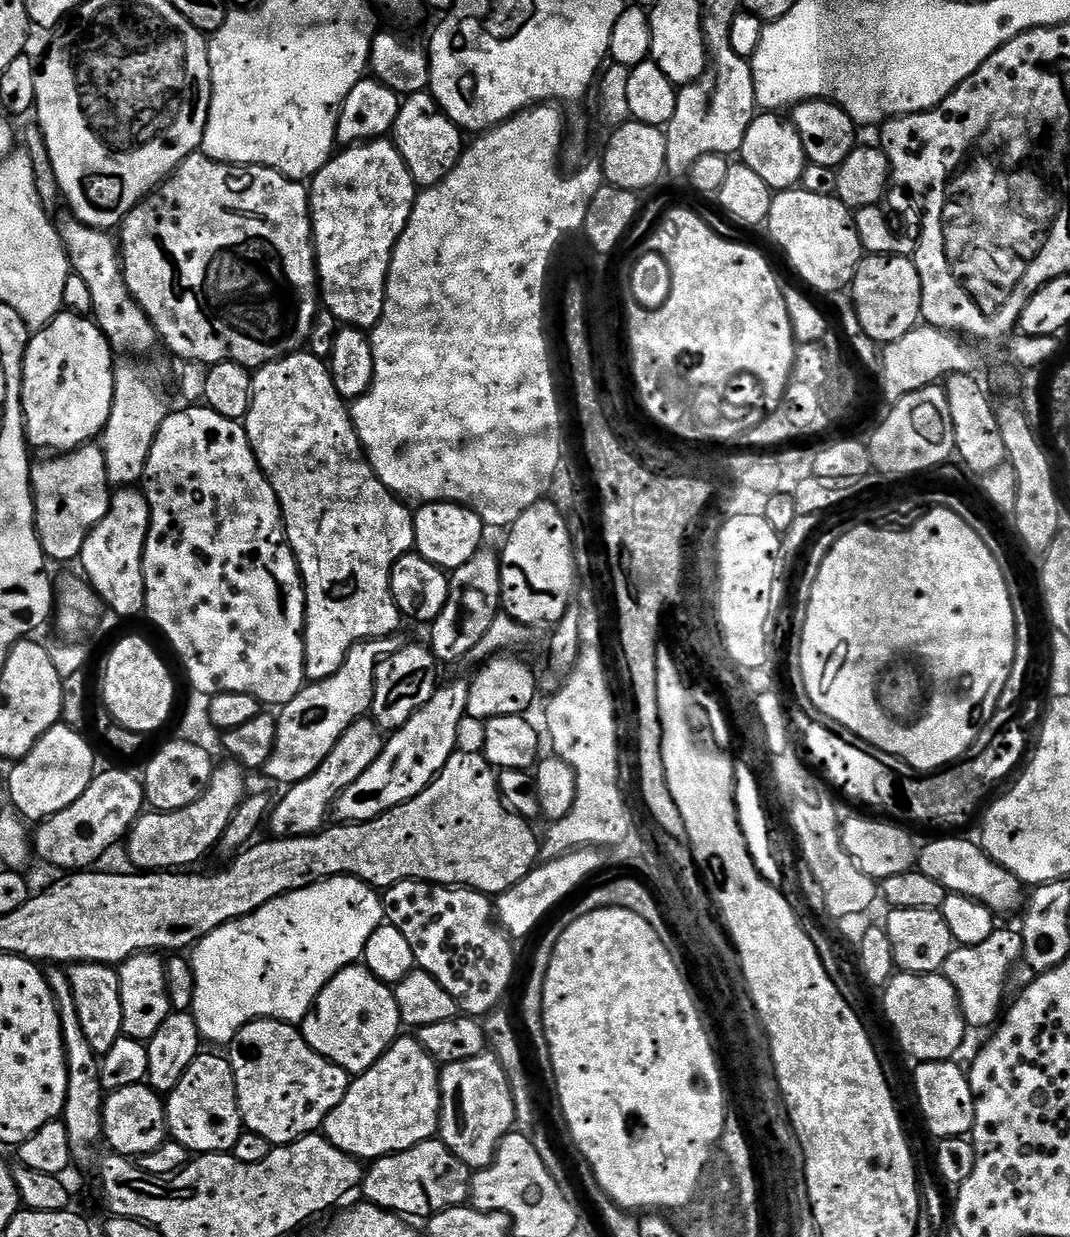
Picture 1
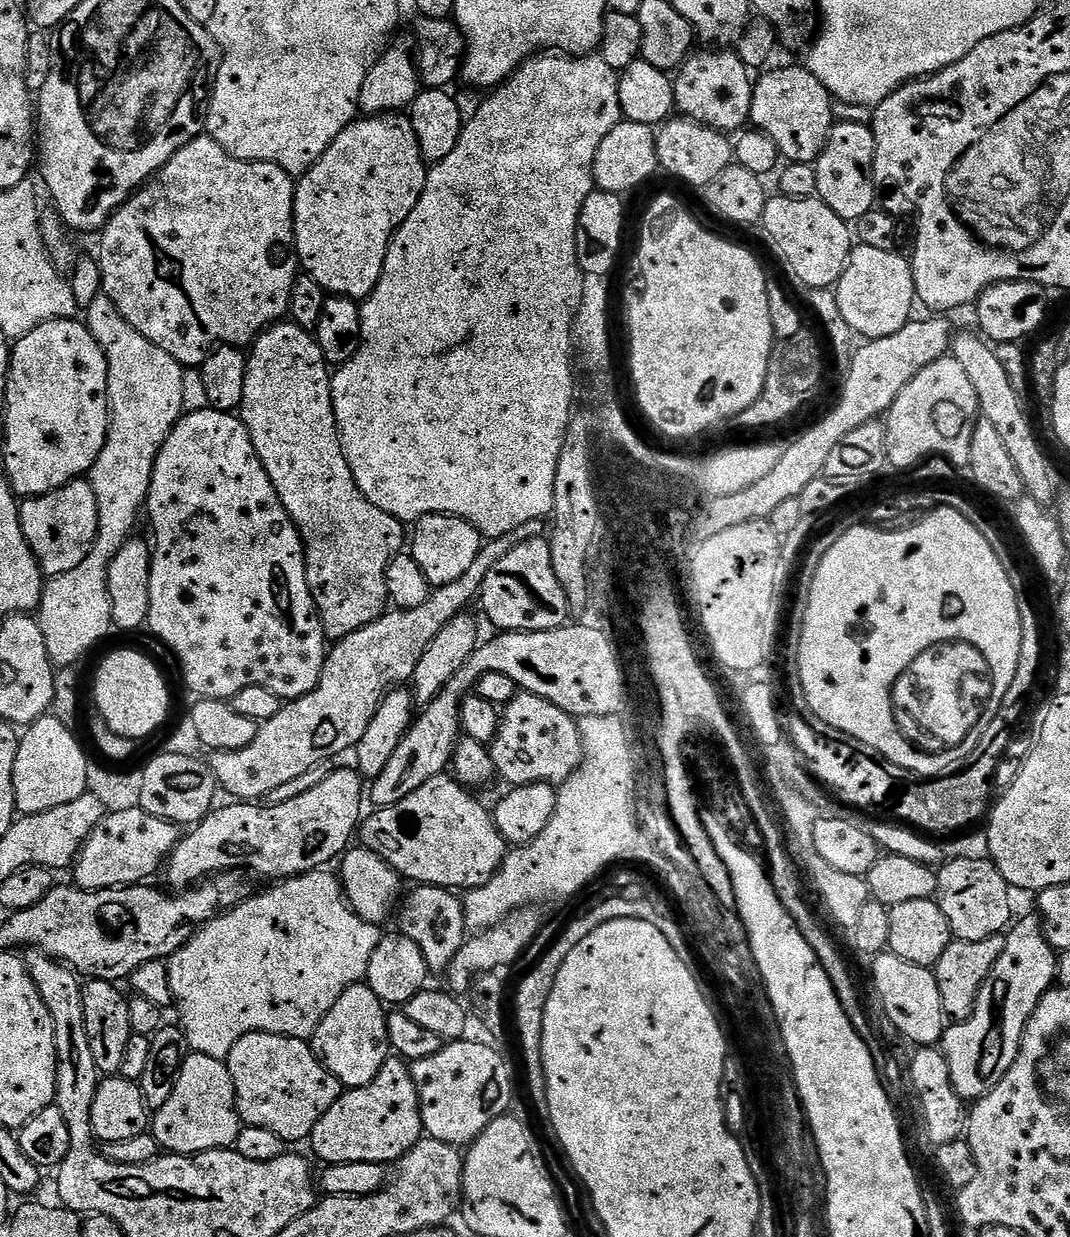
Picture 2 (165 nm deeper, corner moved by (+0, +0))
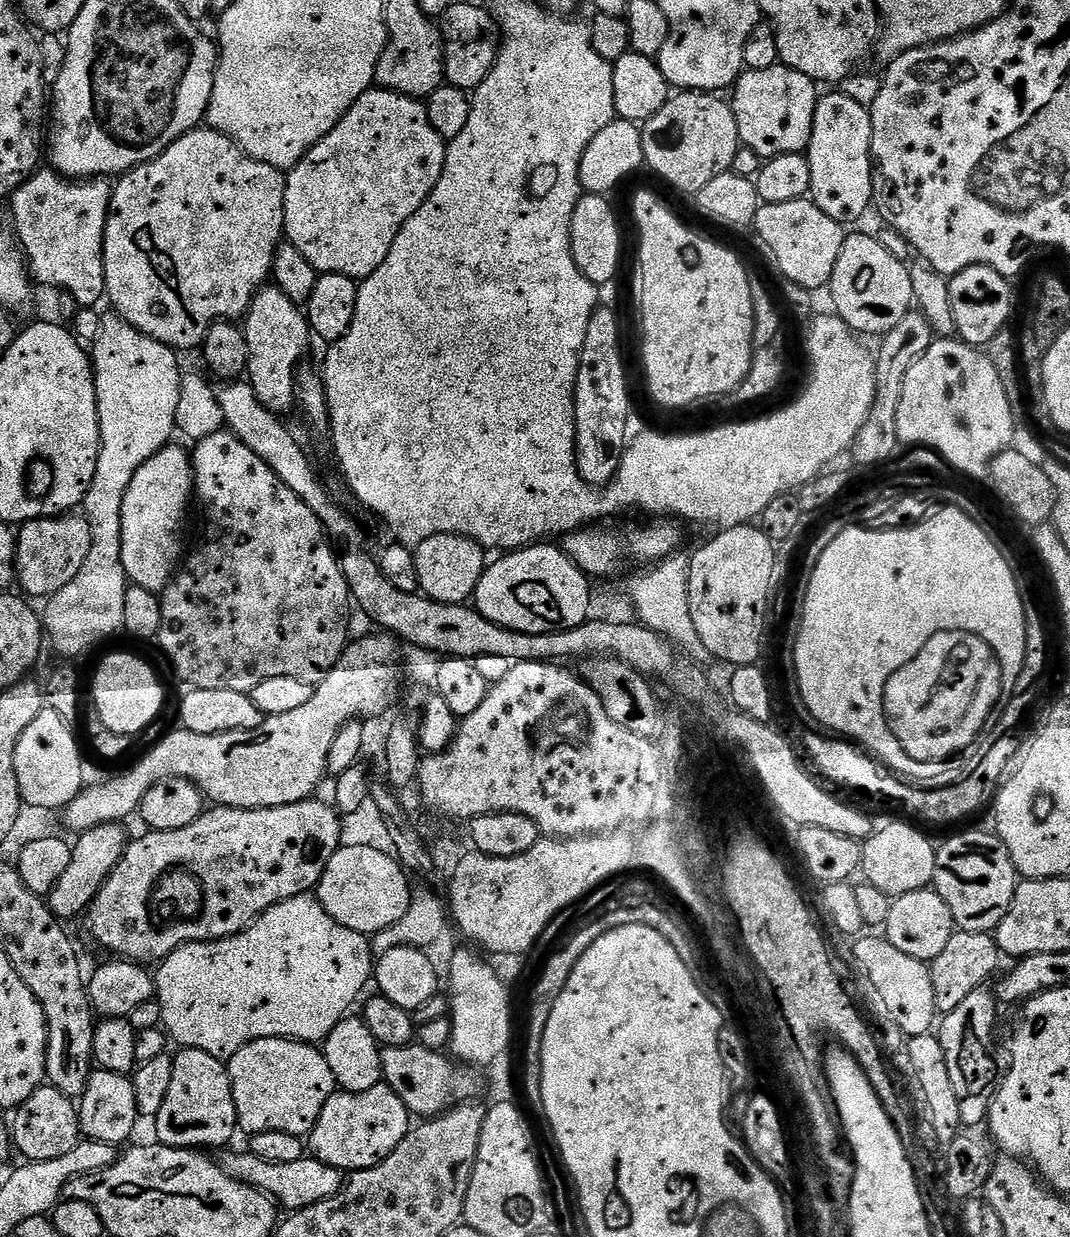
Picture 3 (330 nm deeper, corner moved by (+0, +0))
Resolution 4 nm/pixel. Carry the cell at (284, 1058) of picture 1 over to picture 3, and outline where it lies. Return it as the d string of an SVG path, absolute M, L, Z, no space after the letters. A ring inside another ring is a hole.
M282 1038L255 1040L235 1052L231 1060L227 1061L227 1066L234 1094L236 1123L239 1131L248 1132L249 1137L270 1130L282 1130L282 1134L307 1137L314 1130L322 1114L322 1106L326 1106L326 1102L338 1091L336 1079L330 1070L330 1062L326 1062L324 1053L319 1047L308 1042Z

